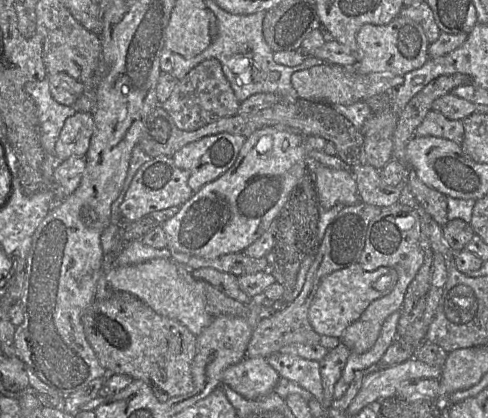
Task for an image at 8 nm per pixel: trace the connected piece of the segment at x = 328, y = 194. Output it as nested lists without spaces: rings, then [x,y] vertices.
[[[319,165],[313,175],[314,186],[321,207],[330,209],[337,204],[345,206],[360,202],[357,182],[349,170],[338,170]]]

